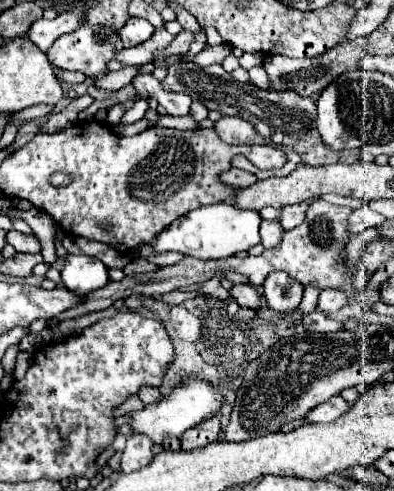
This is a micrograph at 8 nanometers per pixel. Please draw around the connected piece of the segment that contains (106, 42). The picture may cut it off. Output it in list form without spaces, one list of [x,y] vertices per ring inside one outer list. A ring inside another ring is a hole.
[[[81,26],[77,32],[61,36],[47,56],[53,66],[71,72],[83,72],[89,78],[105,74],[105,64],[115,54],[115,42],[119,40],[113,28],[105,26]]]

